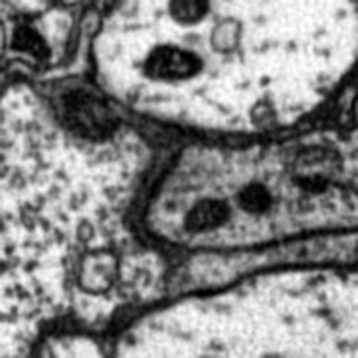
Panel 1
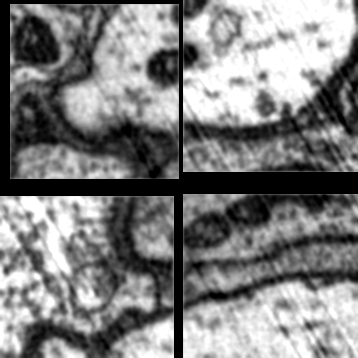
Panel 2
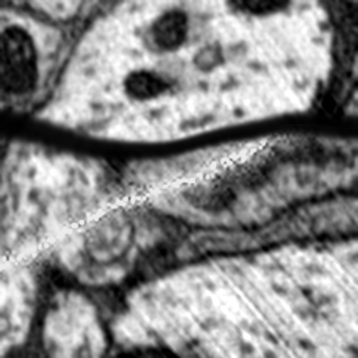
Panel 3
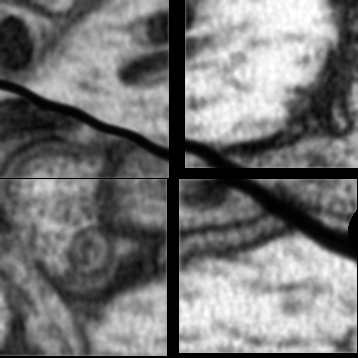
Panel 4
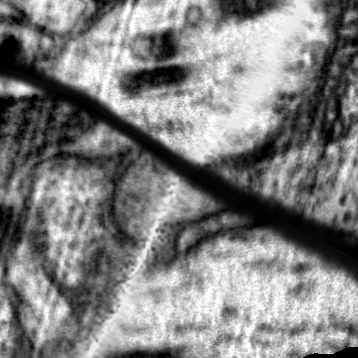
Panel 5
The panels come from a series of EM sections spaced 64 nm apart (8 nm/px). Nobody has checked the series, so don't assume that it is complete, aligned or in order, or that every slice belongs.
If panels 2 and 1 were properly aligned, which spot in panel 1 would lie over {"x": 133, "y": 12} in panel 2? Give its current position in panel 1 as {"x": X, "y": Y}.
{"x": 124, "y": 8}

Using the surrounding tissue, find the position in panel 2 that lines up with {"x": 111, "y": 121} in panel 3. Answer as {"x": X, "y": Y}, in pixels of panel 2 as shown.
{"x": 131, "y": 97}

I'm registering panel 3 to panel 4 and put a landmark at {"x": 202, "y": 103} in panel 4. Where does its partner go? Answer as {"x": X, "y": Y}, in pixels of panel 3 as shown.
{"x": 191, "y": 123}

